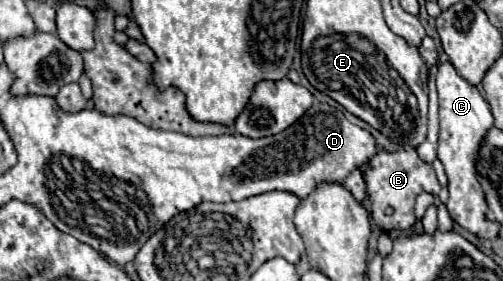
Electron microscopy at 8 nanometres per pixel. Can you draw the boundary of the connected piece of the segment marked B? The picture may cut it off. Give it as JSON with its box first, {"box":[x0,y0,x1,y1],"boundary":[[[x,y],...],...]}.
{"box":[363,148,441,232],"boundary":[[[415,148],[397,150],[397,152],[387,152],[387,150],[377,152],[373,156],[373,160],[363,168],[363,178],[365,178],[367,194],[369,194],[369,200],[371,200],[373,224],[383,232],[411,230],[417,222],[417,218],[413,214],[415,198],[421,192],[439,194],[439,190],[441,190],[433,166],[423,162],[417,156]]]}

